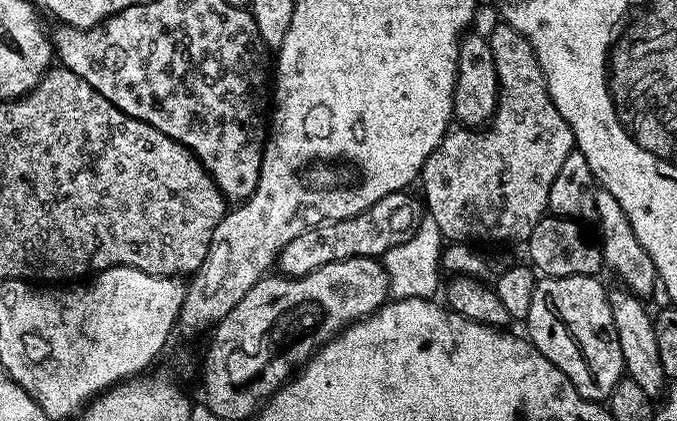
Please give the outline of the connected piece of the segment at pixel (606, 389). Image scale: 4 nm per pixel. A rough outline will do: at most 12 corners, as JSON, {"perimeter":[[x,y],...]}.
{"perimeter":[[537,279],[527,339],[587,400],[625,379],[609,289]]}

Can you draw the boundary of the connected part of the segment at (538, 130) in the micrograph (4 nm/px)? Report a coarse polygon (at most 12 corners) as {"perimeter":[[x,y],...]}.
{"perimeter":[[528,39],[418,180],[445,241],[527,242],[576,139]]}

